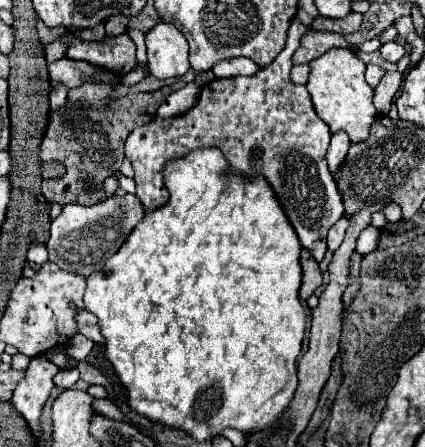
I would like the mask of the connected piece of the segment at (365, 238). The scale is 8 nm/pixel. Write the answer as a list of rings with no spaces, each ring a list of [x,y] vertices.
[[[367,227],[367,229],[359,235],[355,251],[357,251],[359,255],[369,255],[371,251],[377,249],[377,245],[379,245],[379,229],[377,229],[377,227]]]

